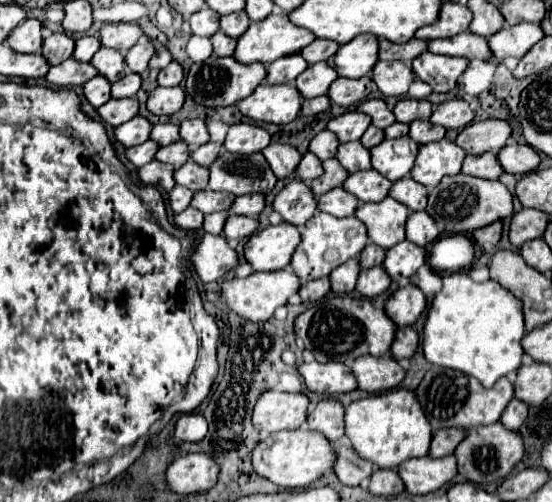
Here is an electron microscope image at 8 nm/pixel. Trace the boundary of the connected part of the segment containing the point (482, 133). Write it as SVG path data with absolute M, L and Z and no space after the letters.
M489 118L463 128L455 142L467 154L483 154L483 152L499 152L507 144L509 136L511 126L505 120Z

